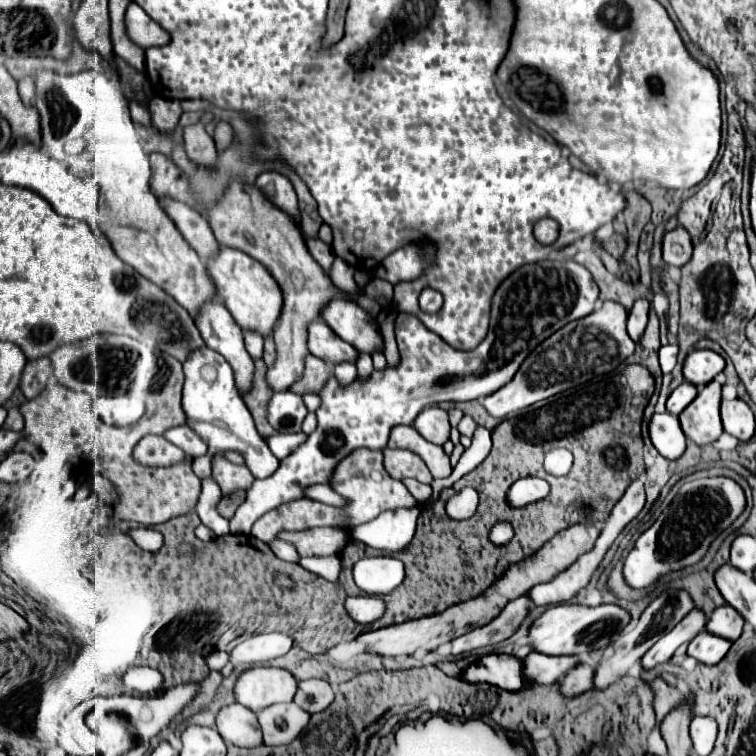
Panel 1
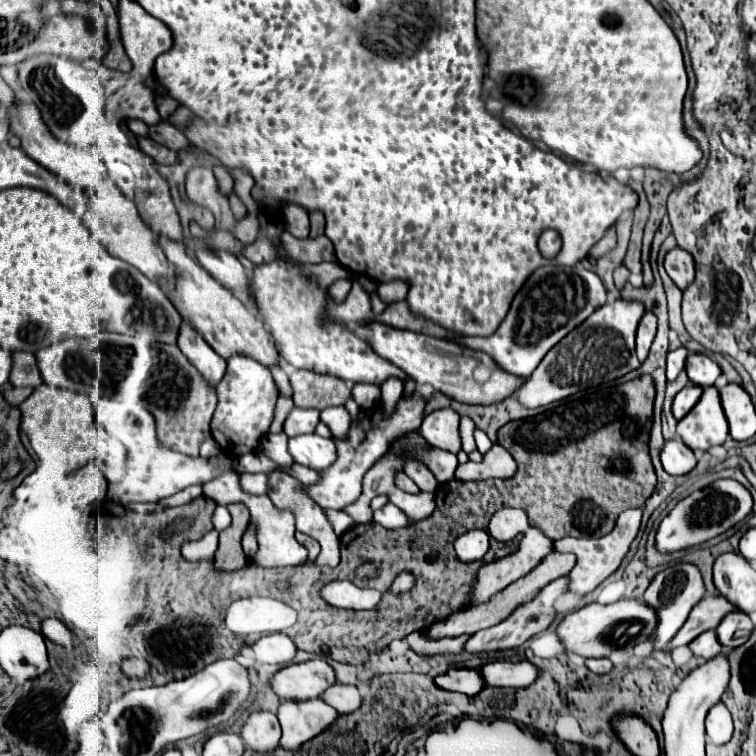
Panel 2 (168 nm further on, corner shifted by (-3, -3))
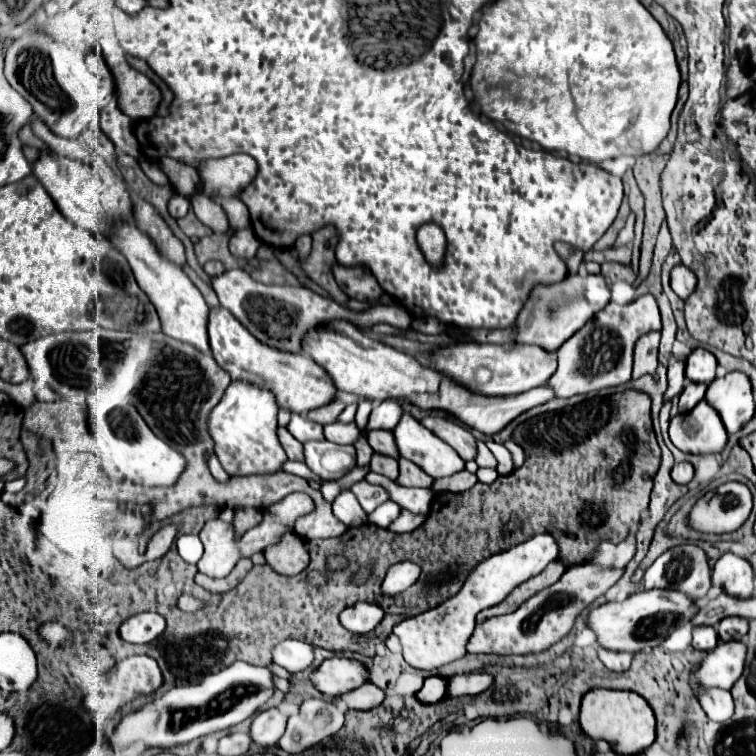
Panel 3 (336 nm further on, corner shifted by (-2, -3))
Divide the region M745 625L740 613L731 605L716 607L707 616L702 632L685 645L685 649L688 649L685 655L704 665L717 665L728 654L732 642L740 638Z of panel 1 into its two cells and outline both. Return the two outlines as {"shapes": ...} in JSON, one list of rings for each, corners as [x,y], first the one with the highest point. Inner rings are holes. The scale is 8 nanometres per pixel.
{"shapes":[[[[725,604],[713,609],[707,616],[705,631],[722,637],[728,642],[736,642],[742,635],[745,626],[744,619],[731,605]]],[[[703,629],[689,641],[689,644],[685,645],[685,649],[688,649],[688,651],[685,651],[685,655],[697,659],[704,665],[713,666],[726,657],[730,646],[732,646],[732,642]]]]}

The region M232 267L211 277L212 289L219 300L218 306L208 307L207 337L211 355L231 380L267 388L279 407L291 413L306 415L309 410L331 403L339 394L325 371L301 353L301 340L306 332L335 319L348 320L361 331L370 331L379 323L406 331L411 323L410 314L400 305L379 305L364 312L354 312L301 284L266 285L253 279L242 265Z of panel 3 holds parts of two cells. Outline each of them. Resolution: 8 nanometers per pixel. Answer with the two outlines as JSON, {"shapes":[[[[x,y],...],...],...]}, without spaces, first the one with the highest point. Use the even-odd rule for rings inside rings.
{"shapes":[[[[230,265],[218,276],[211,277],[212,289],[216,292],[219,305],[232,312],[257,340],[282,351],[301,353],[301,340],[306,332],[327,325],[335,319],[348,320],[361,331],[370,331],[374,325],[379,323],[389,324],[395,329],[406,331],[411,323],[410,314],[400,305],[379,305],[364,312],[354,312],[301,284],[266,285],[253,279],[242,265],[239,265],[239,268],[232,267],[233,265]]],[[[221,305],[208,307],[207,337],[211,355],[218,366],[231,376],[231,380],[247,381],[267,388],[273,393],[279,407],[291,413],[306,415],[309,410],[331,403],[339,394],[332,380],[314,360],[302,353],[282,351],[263,344]]]]}

